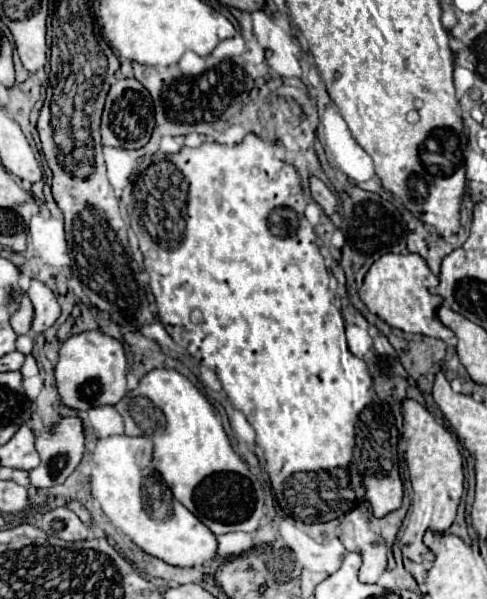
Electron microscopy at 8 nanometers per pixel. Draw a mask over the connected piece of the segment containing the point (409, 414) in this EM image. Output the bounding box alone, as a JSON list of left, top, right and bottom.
[399,400,464,562]

